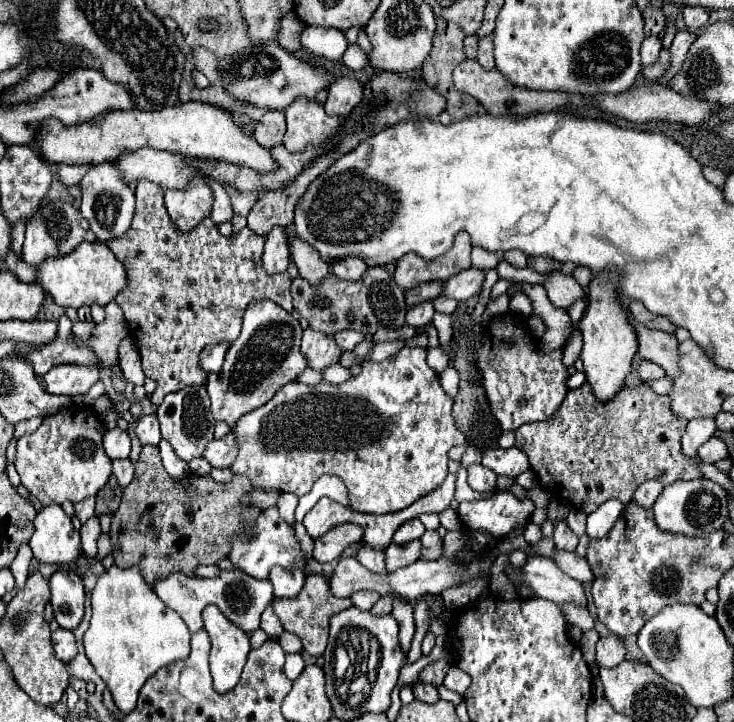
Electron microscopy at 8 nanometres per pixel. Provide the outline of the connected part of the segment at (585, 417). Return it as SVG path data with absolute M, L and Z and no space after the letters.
M583 382L579 388L569 390L565 394L561 408L549 420L543 420L537 424L523 424L521 428L517 428L515 446L527 454L531 470L535 472L539 484L547 490L549 496L557 500L569 500L577 508L581 508L585 514L591 514L605 500L611 500L611 498L617 498L623 504L629 504L637 486L651 478L661 478L663 486L669 486L679 478L683 480L701 478L703 476L699 468L701 460L695 458L695 462L691 462L681 450L681 436L685 432L685 424L687 424L685 418L677 418L671 414L669 396L655 394L647 382L625 384L625 388L617 392L617 400L607 400L605 404L593 398L589 382Z

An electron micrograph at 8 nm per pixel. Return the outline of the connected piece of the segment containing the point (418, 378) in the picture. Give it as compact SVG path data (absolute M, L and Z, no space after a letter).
M403 348L397 358L391 360L383 360L383 362L363 362L363 370L357 376L351 376L347 382L343 384L329 384L329 382L321 382L317 386L309 386L303 382L289 382L285 386L279 388L279 392L261 408L255 408L253 412L247 412L245 416L241 416L241 420L237 420L233 434L237 440L237 460L231 464L231 472L233 474L243 474L249 478L249 482L253 486L265 488L265 490L281 490L281 492L293 492L297 496L303 496L305 492L309 492L309 488L313 486L313 482L317 478L321 478L323 474L335 474L343 480L343 484L347 486L349 492L349 504L353 510L359 512L369 512L369 514L387 514L387 512L397 512L403 510L407 506L411 506L415 500L419 500L421 496L427 496L431 490L435 490L443 478L447 476L447 452L451 446L457 444L465 444L465 436L463 432L455 426L455 420L451 416L451 406L453 406L453 398L445 394L445 390L439 384L439 376L437 372L433 372L427 362L425 362L425 350L423 348Z

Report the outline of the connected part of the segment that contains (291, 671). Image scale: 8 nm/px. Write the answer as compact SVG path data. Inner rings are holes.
M285 654L285 668L283 670L291 680L295 680L303 672L303 668L305 668L305 662L303 662L301 654Z

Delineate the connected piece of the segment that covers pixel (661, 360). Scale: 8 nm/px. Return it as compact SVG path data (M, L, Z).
M635 320L631 324L633 324L633 328L637 332L637 340L639 340L639 358L655 362L657 366L661 366L667 372L667 376L677 378L681 374L677 338L673 334L667 334L661 330L645 328L645 326L637 324Z

